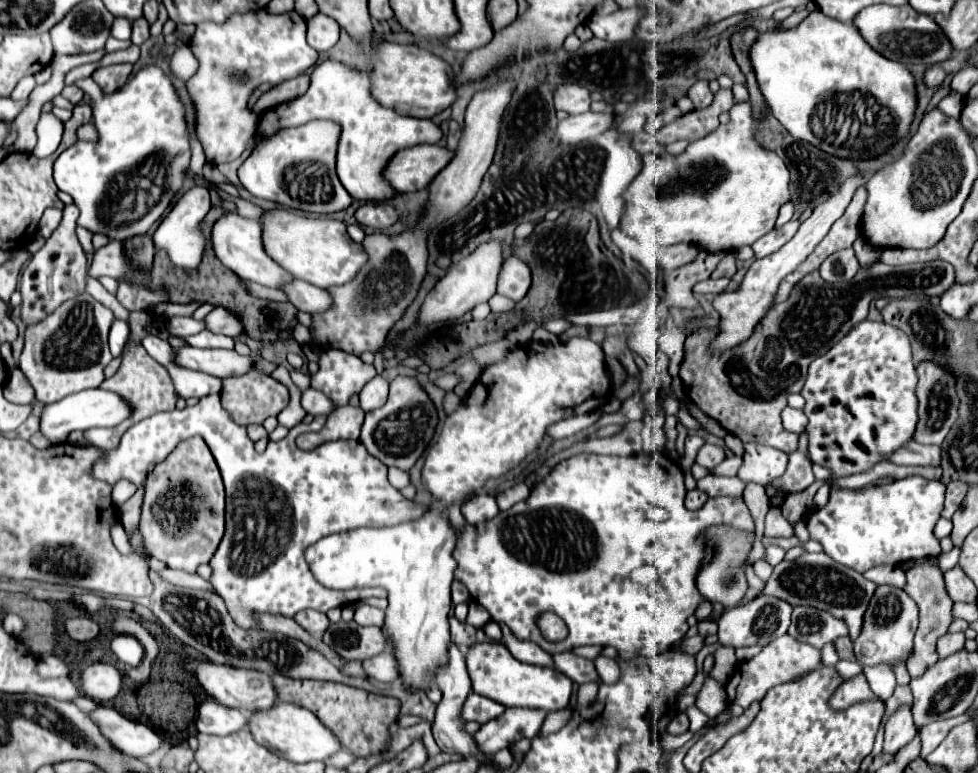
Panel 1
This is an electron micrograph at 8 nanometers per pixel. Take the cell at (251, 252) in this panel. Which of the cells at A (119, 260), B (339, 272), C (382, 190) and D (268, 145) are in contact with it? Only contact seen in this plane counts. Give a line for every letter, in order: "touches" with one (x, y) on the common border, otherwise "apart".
A: apart
B: touches (270, 256)
C: apart
D: apart

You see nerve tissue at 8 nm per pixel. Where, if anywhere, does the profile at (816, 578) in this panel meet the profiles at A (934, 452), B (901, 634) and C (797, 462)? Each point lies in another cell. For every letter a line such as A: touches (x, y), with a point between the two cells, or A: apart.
A: apart
B: touches (865, 612)
C: apart

